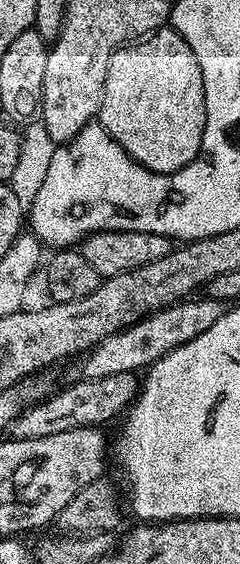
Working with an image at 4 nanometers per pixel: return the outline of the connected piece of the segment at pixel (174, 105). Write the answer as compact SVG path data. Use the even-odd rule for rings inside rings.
M163 26L153 31L146 38L139 39L134 43L129 43L116 50L107 68L106 84L103 86L102 100L100 101L100 108L96 118L100 126L106 128L107 134L132 159L142 164L148 170L154 171L156 174L173 174L184 168L186 164L192 162L200 153L202 136L205 132L205 122L208 119L208 106L205 104L204 74L201 71L201 65L198 64L198 58L194 56L193 49L186 44L186 40L182 39L182 36L170 26Z

